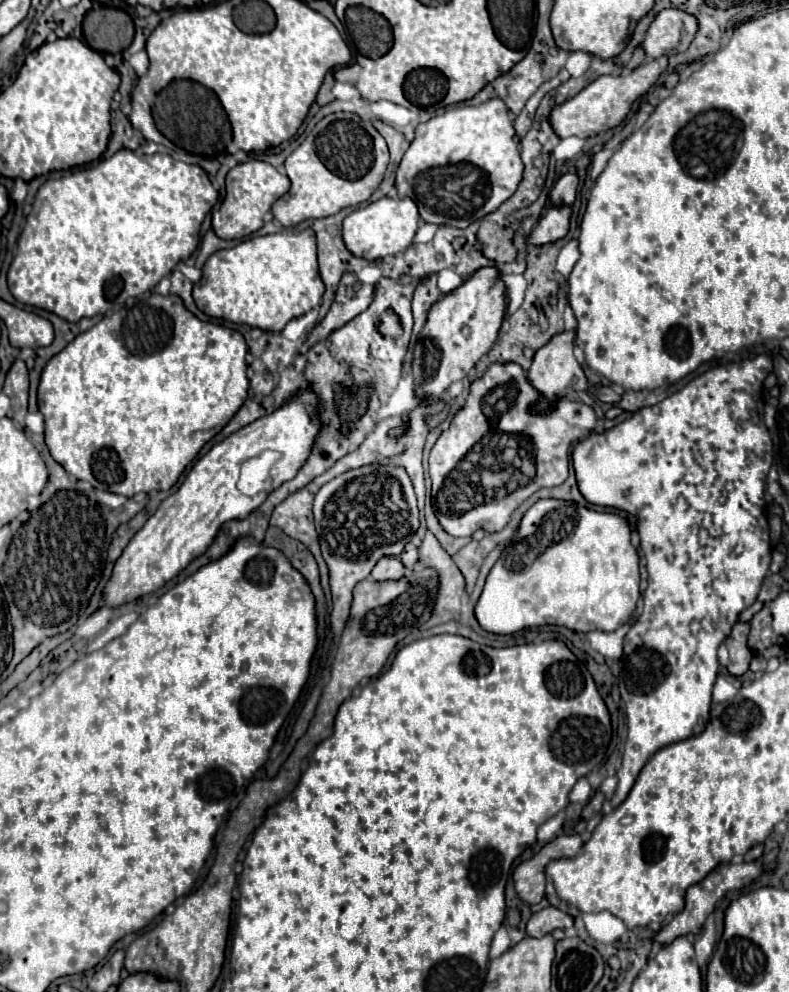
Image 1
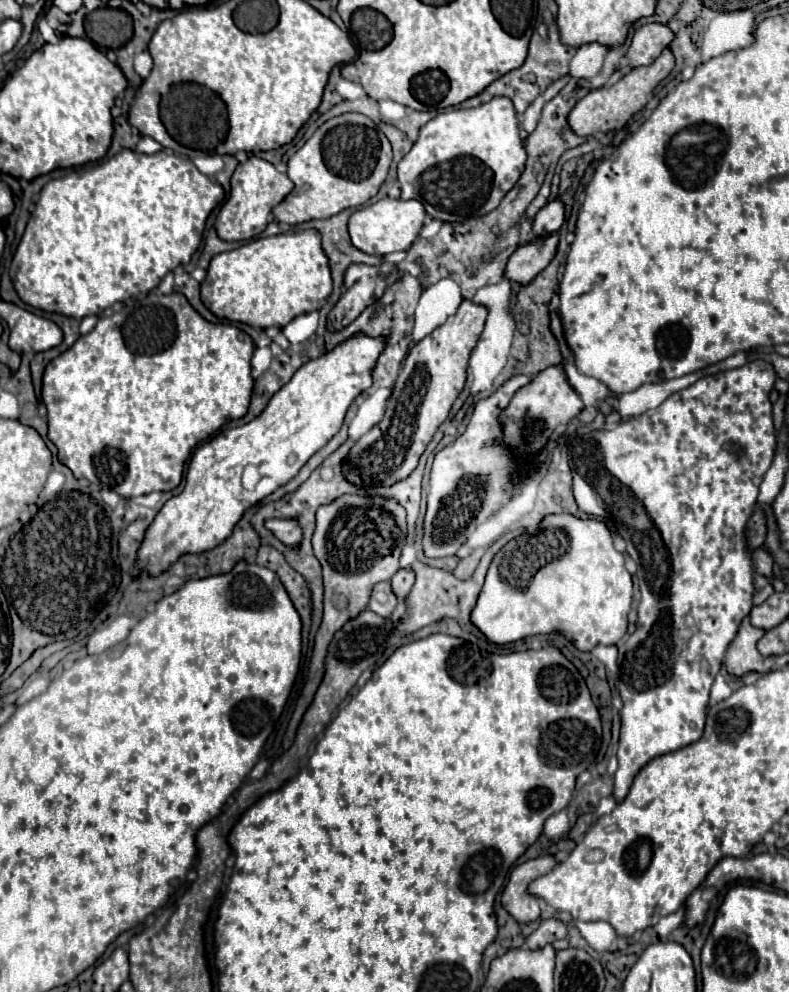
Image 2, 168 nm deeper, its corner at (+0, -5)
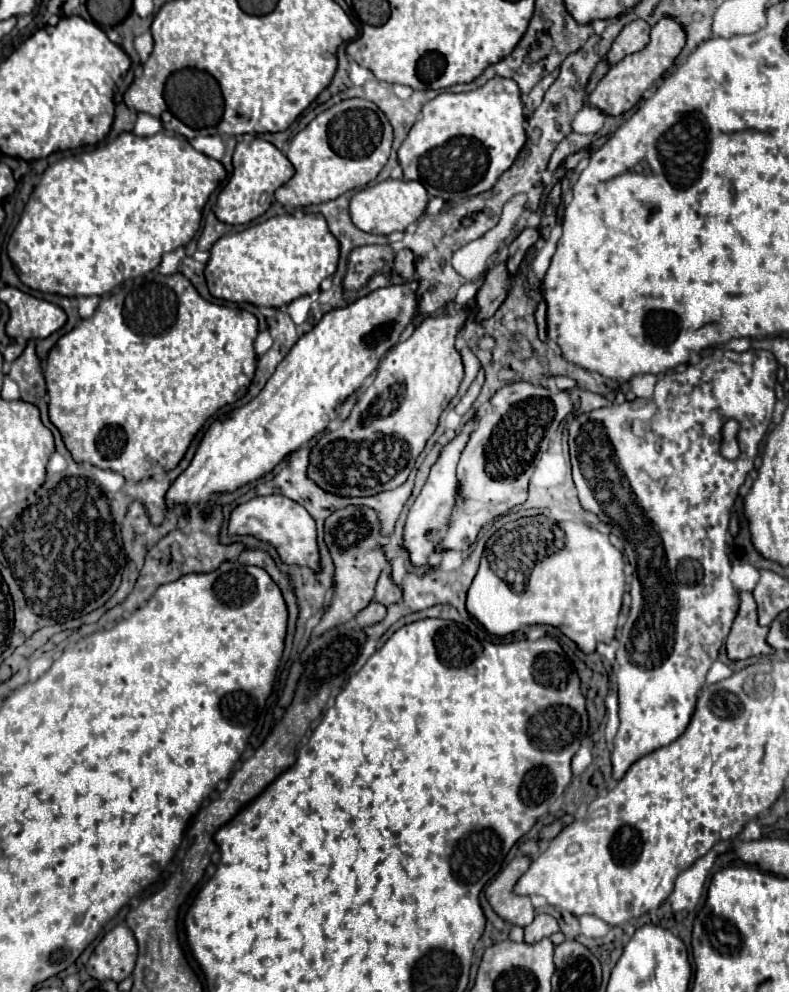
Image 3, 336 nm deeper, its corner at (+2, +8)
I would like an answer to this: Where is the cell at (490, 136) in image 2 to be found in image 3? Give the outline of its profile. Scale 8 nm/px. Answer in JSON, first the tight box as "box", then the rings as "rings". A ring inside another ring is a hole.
{"box":[399,77,525,201],"rings":[[[493,77],[469,93],[443,92],[425,103],[421,119],[399,147],[403,179],[419,181],[431,197],[457,201],[489,191],[525,145],[525,115],[513,79]]]}

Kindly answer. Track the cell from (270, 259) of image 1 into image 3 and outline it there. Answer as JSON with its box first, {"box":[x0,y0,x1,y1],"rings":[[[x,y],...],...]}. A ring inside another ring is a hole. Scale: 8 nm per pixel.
{"box":[205,213,339,307],"rings":[[[305,213],[303,217],[277,215],[263,223],[251,225],[245,231],[225,235],[219,239],[205,267],[207,285],[213,297],[233,303],[253,303],[259,307],[283,307],[297,297],[315,295],[325,277],[331,277],[339,261],[339,241],[331,235],[327,221],[319,213]]]}

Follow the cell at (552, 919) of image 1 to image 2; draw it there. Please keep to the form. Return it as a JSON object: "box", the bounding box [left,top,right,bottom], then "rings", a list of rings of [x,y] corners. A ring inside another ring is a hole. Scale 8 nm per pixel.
{"box":[525,918,567,950],"rings":[[[549,918],[549,920],[543,920],[539,924],[539,928],[527,936],[525,944],[527,944],[527,948],[535,950],[535,948],[543,948],[545,944],[551,944],[559,938],[565,938],[565,936],[567,936],[567,926],[561,920]]]}

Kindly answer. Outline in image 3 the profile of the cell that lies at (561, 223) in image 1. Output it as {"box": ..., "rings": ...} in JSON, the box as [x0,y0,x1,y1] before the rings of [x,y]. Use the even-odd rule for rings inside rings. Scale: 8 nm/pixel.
{"box":[475,263,509,323],"rings":[[[501,263],[485,273],[483,283],[475,297],[475,301],[477,301],[475,321],[477,323],[481,323],[483,319],[489,319],[497,311],[497,307],[503,303],[503,299],[507,295],[507,285],[509,285],[509,275],[505,271],[505,263]]]}

